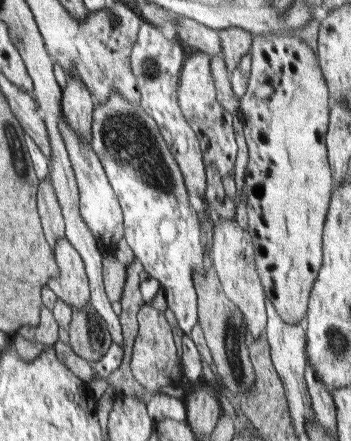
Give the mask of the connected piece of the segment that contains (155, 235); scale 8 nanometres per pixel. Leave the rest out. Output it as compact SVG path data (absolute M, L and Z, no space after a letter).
M112 92L104 104L95 104L92 116L91 146L98 155L106 176L119 200L123 212L124 238L134 255L144 266L144 271L164 288L168 307L178 321L181 332L188 334L199 323L197 318L197 293L194 287L195 273L204 275L204 237L200 218L188 199L184 176L162 138L156 121L144 112L140 104L128 102L118 92Z

